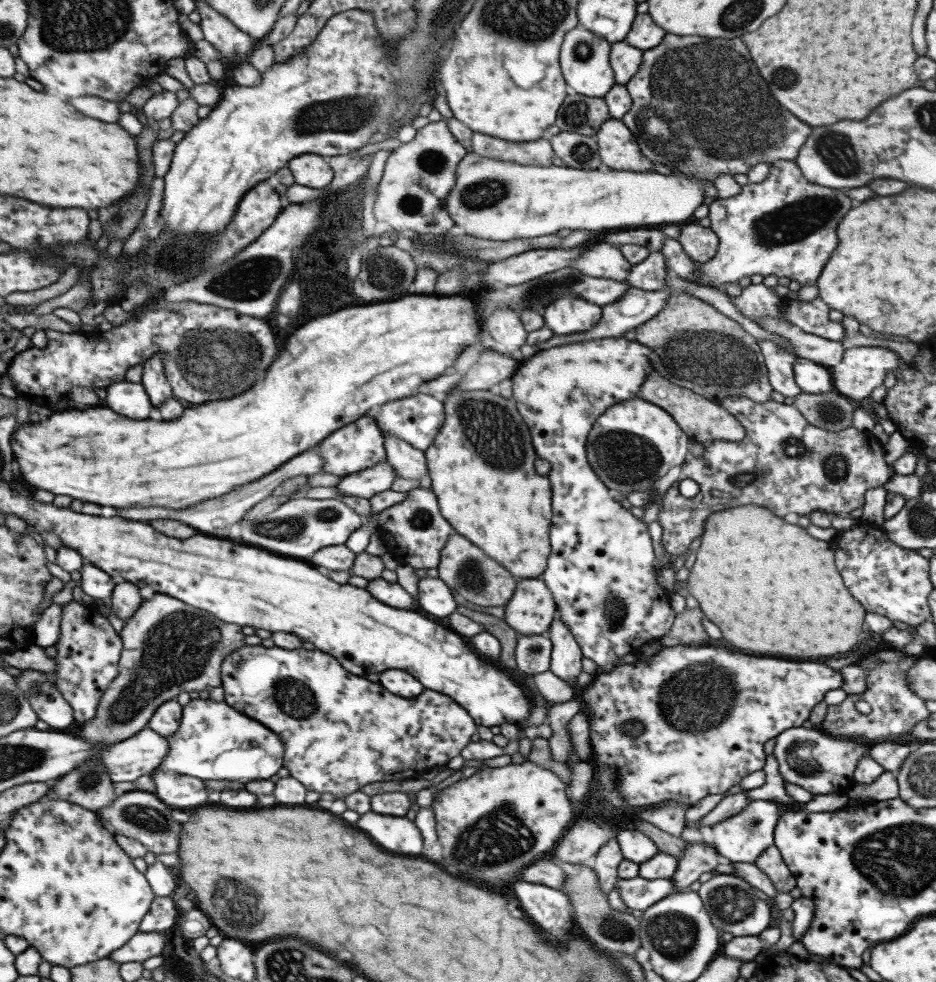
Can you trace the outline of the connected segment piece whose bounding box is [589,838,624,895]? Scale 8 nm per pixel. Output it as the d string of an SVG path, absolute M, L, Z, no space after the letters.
M613 838L601 846L591 858L589 866L596 872L597 884L604 895L614 888L618 879L616 870L623 859L620 848Z

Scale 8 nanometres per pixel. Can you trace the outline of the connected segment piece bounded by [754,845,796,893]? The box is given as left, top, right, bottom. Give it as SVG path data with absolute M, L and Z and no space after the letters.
M771 845L761 852L754 860L754 865L769 878L777 893L788 893L796 886L794 876L789 872L776 846Z

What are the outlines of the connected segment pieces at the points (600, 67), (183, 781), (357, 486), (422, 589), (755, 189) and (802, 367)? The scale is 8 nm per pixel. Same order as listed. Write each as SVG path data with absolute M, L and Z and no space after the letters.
M579 24L575 25L563 36L561 52L559 52L559 64L561 74L567 84L567 92L577 93L589 98L602 98L602 96L614 86L613 72L609 68L610 44L606 40L593 36L592 32L585 30Z
M160 770L150 772L149 775L155 785L154 795L167 806L189 808L189 806L199 806L207 800L203 782L195 780L195 777L189 778Z
M384 460L359 472L341 477L334 487L340 496L349 495L369 499L374 494L389 489L396 477L398 476L391 465Z
M439 577L418 579L416 601L423 614L439 618L449 616L457 607L450 589Z
M776 160L769 162L767 179L752 185L744 185L739 194L731 198L723 198L707 201L709 228L717 235L718 245L716 253L702 263L698 268L694 279L689 280L697 285L718 286L726 282L735 282L743 276L776 276L777 278L789 278L797 281L800 286L814 284L820 275L823 264L827 262L827 256L837 246L835 230L837 222L843 218L843 214L851 208L851 200L841 194L837 189L821 187L808 182L800 174L796 162L793 160Z
M797 358L792 373L801 393L823 394L833 390L830 372L823 365Z

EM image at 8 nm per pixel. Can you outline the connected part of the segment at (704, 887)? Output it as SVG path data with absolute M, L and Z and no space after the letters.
M714 873L710 879L700 884L696 893L719 935L723 932L728 932L733 937L758 935L769 927L769 906L755 897L752 886L742 878L732 874Z

